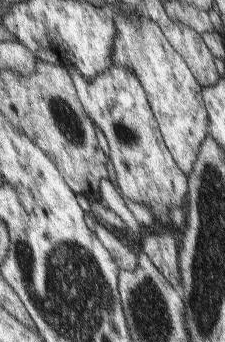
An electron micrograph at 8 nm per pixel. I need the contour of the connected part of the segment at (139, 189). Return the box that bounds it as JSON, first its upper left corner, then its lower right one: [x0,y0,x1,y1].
[67,65,188,231]

